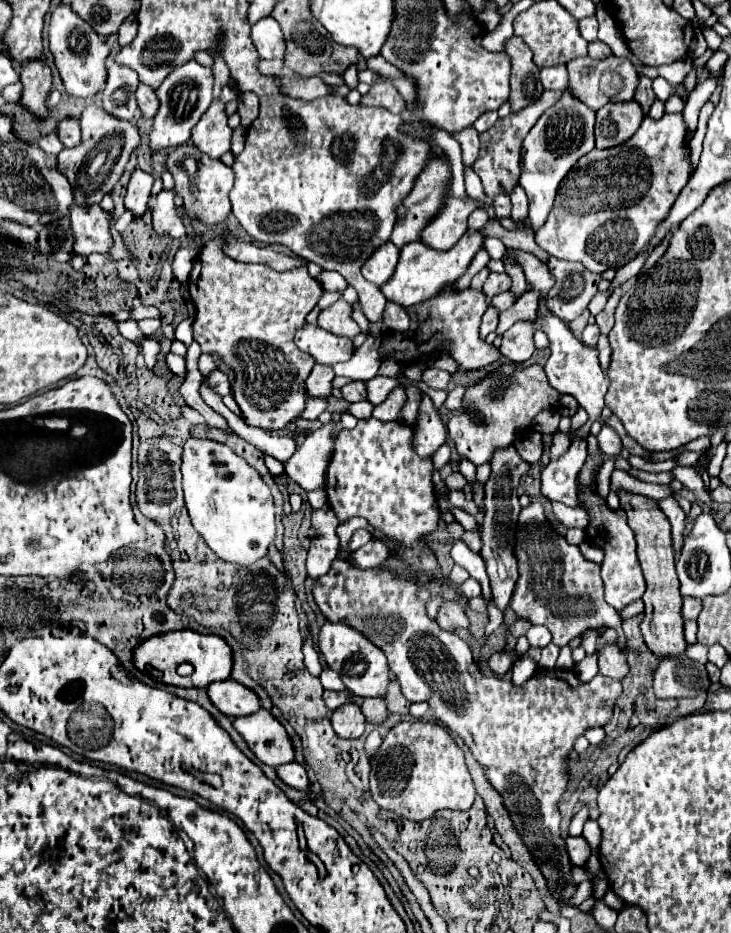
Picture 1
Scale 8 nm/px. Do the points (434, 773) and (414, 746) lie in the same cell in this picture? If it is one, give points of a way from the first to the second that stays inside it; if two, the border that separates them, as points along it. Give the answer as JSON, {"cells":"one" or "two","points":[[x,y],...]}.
{"cells":"one","points":[[421,760]]}

